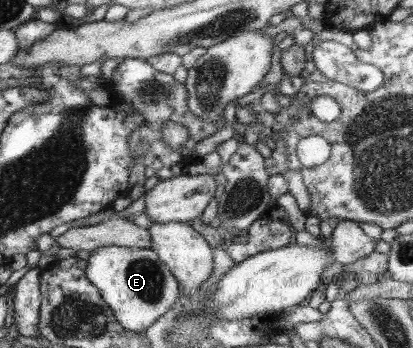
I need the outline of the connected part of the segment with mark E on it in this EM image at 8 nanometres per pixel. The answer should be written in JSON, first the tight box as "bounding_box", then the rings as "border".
{"bounding_box":[86,245,180,332],"border":[[[117,245],[99,247],[86,259],[86,277],[99,290],[120,325],[134,332],[146,331],[169,310],[180,297],[176,275],[151,248],[136,249]]]}

